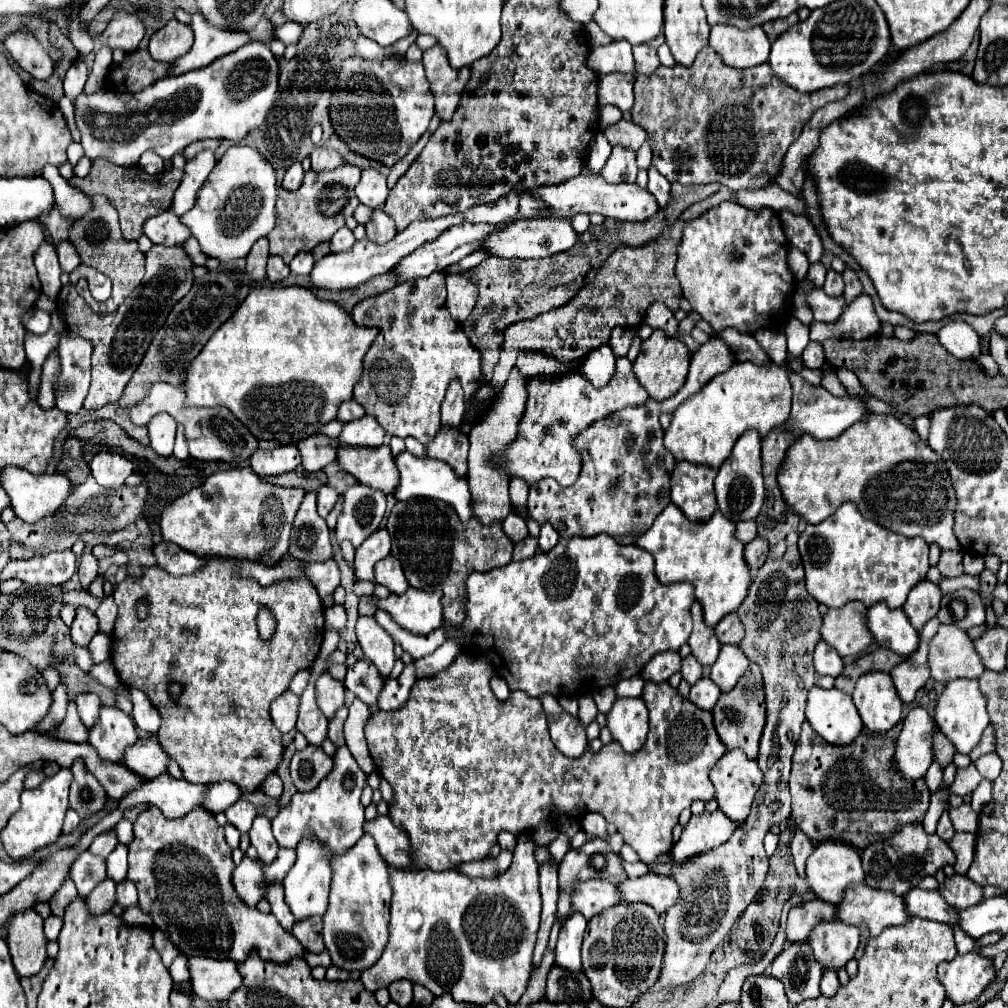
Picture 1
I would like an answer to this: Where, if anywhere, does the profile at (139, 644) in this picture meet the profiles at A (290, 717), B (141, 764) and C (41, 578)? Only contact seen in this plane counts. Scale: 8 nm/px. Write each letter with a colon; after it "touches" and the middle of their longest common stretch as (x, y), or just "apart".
A: touches (270, 714)
B: touches (162, 746)
C: apart

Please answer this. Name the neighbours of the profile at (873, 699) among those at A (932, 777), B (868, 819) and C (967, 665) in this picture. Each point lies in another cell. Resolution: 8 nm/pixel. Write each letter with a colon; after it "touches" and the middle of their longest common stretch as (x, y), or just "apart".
A: apart
B: touches (873, 732)
C: apart

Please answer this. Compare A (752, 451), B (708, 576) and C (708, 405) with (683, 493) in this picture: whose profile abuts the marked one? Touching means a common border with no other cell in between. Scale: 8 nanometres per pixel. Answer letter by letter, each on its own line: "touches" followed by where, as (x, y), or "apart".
A: touches (714, 490)
B: touches (691, 519)
C: touches (697, 463)

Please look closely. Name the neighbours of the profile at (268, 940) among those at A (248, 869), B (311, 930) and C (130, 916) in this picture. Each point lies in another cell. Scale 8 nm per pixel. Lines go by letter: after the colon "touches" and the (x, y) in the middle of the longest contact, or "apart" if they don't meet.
A: touches (236, 894)
B: touches (299, 941)
C: touches (148, 913)

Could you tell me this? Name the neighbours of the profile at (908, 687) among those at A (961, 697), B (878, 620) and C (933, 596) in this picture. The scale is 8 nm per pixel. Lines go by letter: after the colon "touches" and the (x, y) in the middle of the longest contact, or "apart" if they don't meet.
A: apart
B: touches (918, 644)
C: touches (926, 622)

